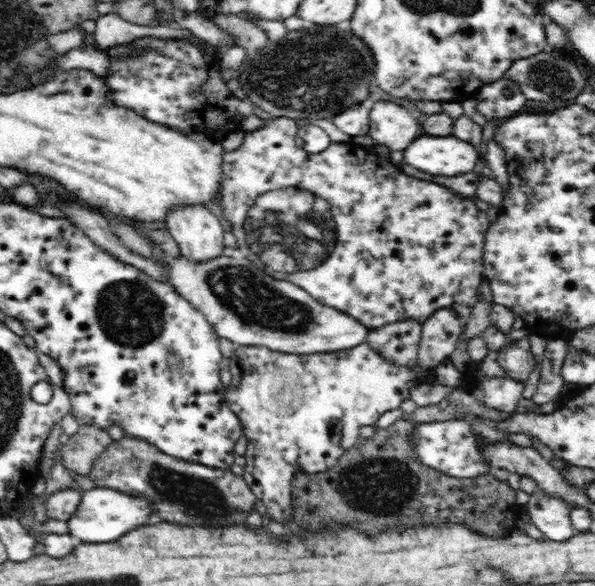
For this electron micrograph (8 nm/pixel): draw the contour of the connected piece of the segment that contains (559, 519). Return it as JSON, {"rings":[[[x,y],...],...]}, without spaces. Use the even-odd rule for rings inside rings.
{"rings":[[[539,490],[530,495],[526,513],[533,524],[541,530],[544,538],[555,542],[565,542],[577,533],[569,517],[573,508],[558,496],[549,496]]]}

